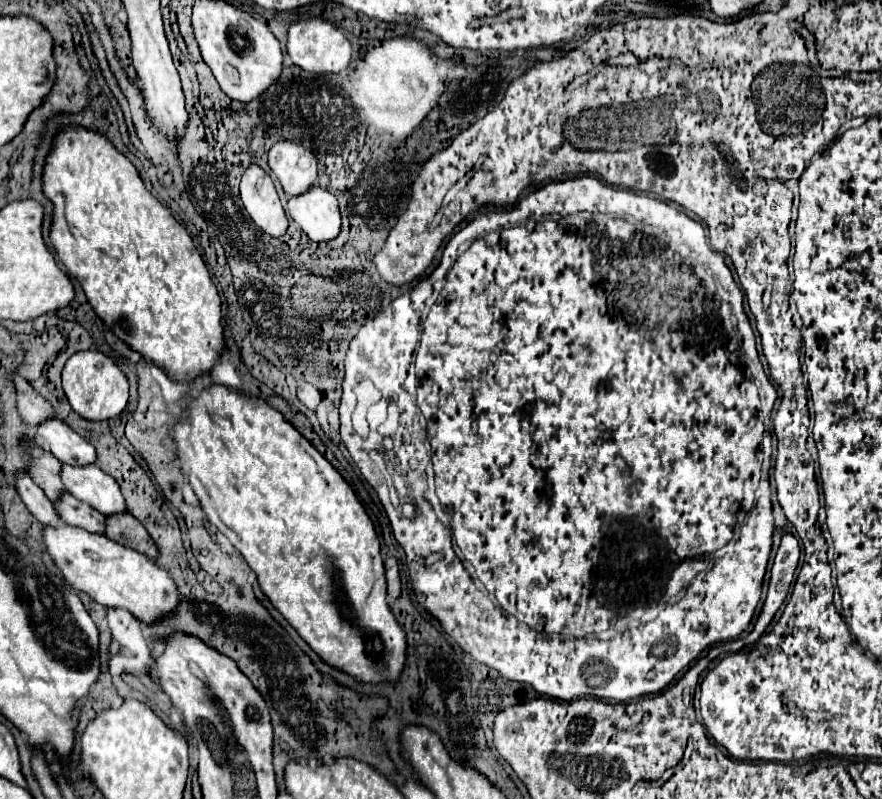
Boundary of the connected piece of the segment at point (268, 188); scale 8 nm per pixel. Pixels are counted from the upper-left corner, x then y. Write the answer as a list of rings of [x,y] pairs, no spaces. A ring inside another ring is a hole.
[[[250,164],[240,182],[240,198],[250,218],[270,236],[282,236],[288,220],[272,178],[258,166]]]

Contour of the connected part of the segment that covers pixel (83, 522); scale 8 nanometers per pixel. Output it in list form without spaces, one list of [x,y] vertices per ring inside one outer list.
[[[62,492],[62,496],[58,496],[54,508],[60,520],[66,524],[86,528],[88,532],[104,532],[104,516],[98,510],[90,508],[90,504],[84,504],[70,496],[68,492]]]

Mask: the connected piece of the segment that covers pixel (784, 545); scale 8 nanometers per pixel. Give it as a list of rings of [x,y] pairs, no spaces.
[[[786,532],[782,536],[780,548],[778,548],[776,558],[774,558],[774,566],[772,566],[772,572],[770,572],[772,576],[770,576],[770,584],[768,584],[768,596],[766,596],[762,612],[760,612],[758,620],[756,620],[756,626],[750,632],[750,642],[756,642],[764,634],[766,626],[772,622],[772,616],[782,606],[782,602],[786,598],[786,592],[790,588],[790,582],[794,578],[798,558],[800,558],[798,540],[790,532]]]

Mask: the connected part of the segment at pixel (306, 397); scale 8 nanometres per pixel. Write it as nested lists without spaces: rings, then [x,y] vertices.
[[[302,382],[302,384],[298,386],[298,400],[300,400],[306,408],[316,410],[316,406],[318,406],[320,400],[322,400],[322,396],[320,396],[320,392],[318,392],[312,384]]]

